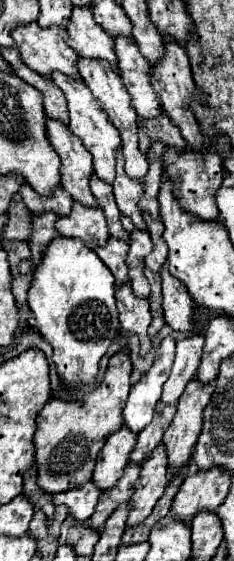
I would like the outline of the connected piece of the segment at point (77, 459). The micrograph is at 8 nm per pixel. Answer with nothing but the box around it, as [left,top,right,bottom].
[36,351,132,493]

